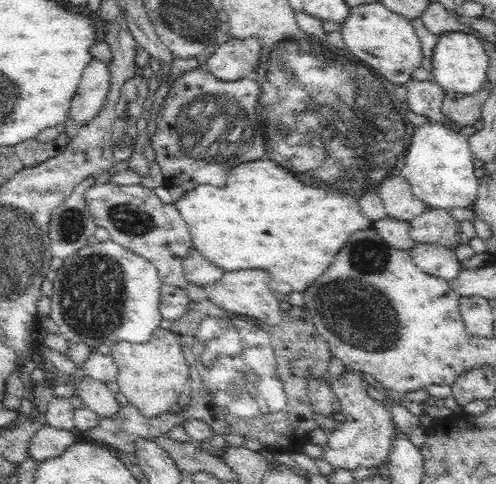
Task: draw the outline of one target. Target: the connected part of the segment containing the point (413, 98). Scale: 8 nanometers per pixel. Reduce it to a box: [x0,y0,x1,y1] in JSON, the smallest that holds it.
[402,78,446,122]

